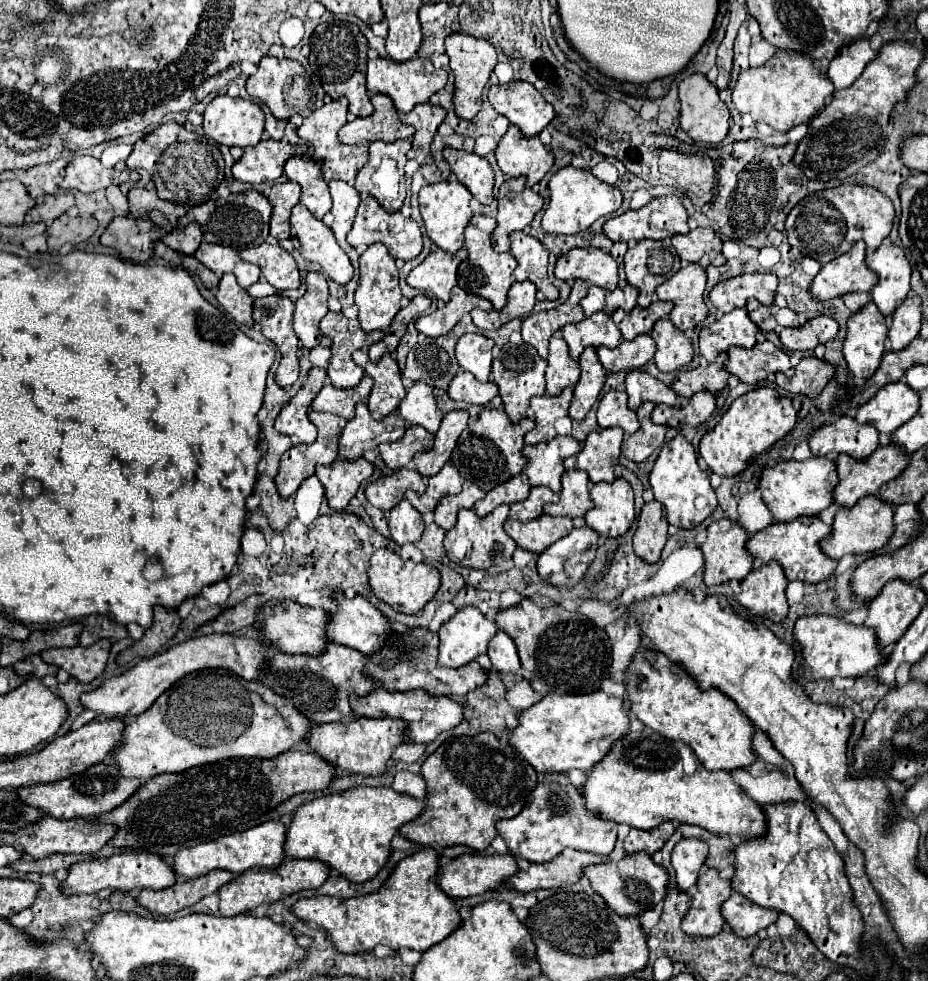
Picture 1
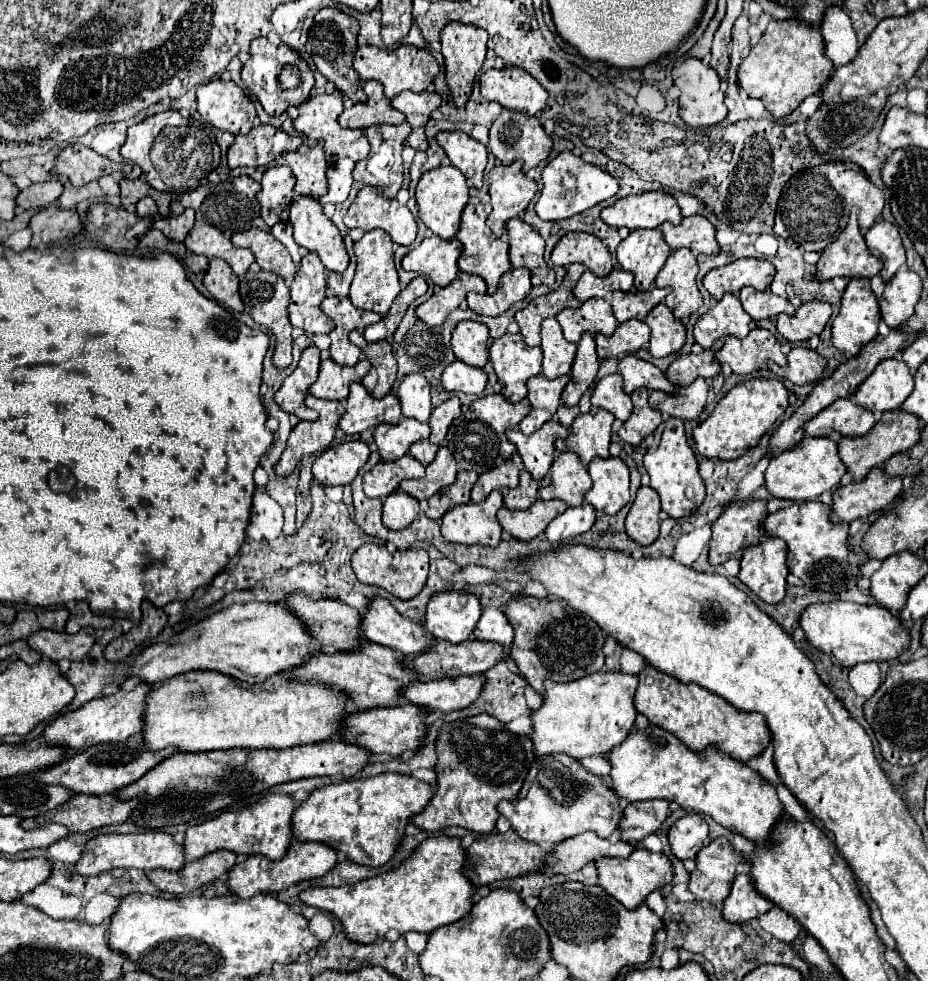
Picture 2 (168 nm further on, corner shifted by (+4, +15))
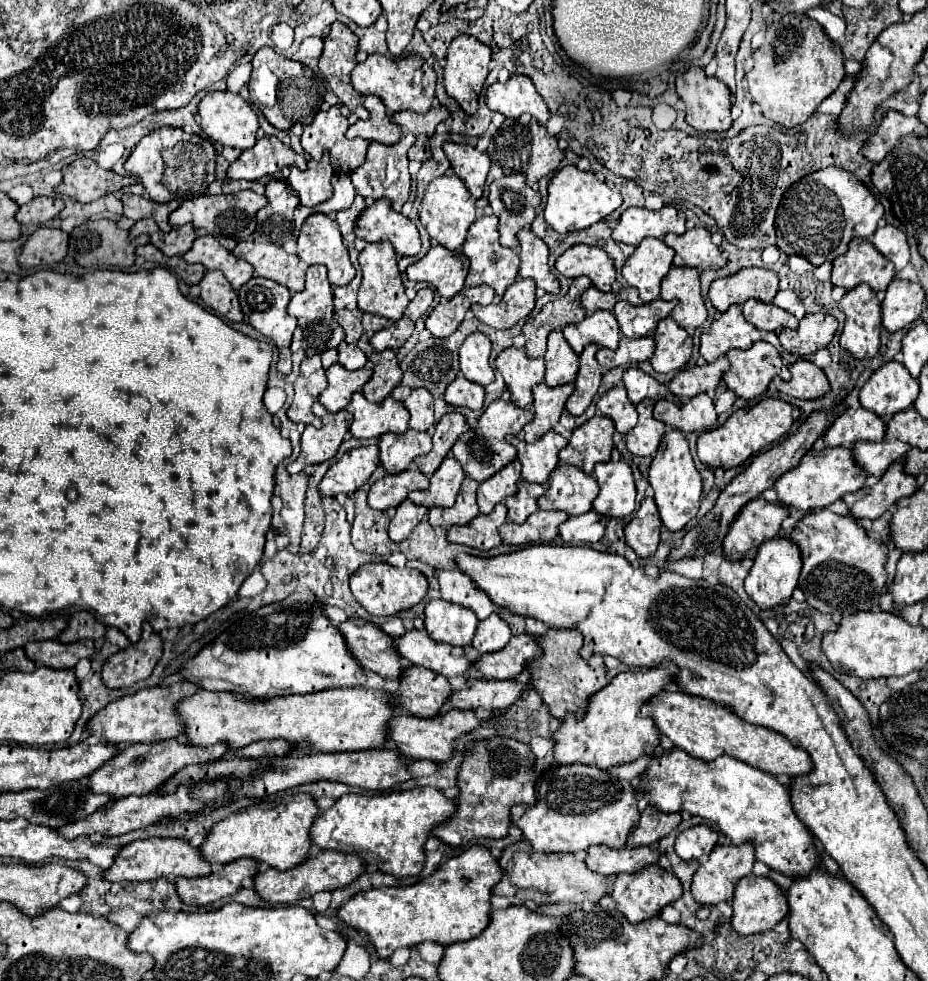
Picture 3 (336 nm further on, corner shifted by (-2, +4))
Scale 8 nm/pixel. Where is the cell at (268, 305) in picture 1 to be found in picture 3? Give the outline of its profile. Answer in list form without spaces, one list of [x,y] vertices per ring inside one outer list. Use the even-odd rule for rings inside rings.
[[[252,277],[248,283],[244,283],[240,289],[238,289],[238,299],[240,299],[240,307],[242,311],[246,313],[246,321],[258,329],[264,337],[270,337],[276,347],[278,347],[278,371],[280,373],[290,373],[292,371],[292,361],[290,361],[290,339],[292,339],[292,333],[296,329],[296,319],[290,317],[286,313],[286,307],[290,303],[290,293],[284,285],[278,285],[276,281],[270,281],[270,279],[264,279],[264,277]],[[252,309],[262,309],[262,311],[252,311]]]

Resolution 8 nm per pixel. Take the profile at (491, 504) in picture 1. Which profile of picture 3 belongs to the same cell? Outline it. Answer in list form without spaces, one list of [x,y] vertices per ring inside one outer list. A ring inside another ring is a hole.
[[[518,459],[502,467],[502,471],[492,475],[490,479],[482,481],[478,487],[478,497],[476,497],[480,513],[490,513],[496,503],[514,495],[518,481],[520,481],[520,461]]]

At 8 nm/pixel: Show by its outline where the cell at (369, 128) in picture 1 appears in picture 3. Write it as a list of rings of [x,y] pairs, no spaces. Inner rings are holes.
[[[368,95],[368,97],[364,97],[362,105],[370,113],[370,119],[368,121],[358,121],[356,125],[352,125],[348,129],[348,137],[350,139],[362,137],[366,141],[378,141],[378,143],[384,143],[384,145],[398,143],[398,139],[402,137],[400,127],[394,125],[390,121],[390,117],[386,115],[384,103],[378,97]]]

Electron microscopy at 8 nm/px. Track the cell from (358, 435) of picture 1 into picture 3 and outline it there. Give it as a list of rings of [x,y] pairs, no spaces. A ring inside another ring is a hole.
[[[358,391],[352,395],[354,421],[350,425],[350,433],[356,439],[380,437],[384,433],[404,433],[408,429],[408,411],[396,401],[392,395],[386,401],[370,403]]]

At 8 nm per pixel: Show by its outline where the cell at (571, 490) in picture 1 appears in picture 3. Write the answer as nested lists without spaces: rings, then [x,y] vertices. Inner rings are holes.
[[[558,465],[550,473],[546,493],[538,497],[536,503],[540,509],[562,509],[568,515],[582,515],[592,509],[592,501],[596,499],[596,495],[598,495],[598,481],[592,475],[586,475],[584,471],[572,465]]]

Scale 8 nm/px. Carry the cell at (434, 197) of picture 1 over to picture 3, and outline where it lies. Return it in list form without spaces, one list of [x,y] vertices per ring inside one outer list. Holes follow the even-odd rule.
[[[442,175],[442,177],[430,181],[430,185],[426,187],[426,193],[422,199],[422,209],[420,209],[420,223],[426,227],[428,235],[432,239],[436,239],[442,247],[460,249],[466,239],[468,227],[476,221],[474,203],[476,201],[468,193],[466,185],[456,175],[452,175],[452,177]]]

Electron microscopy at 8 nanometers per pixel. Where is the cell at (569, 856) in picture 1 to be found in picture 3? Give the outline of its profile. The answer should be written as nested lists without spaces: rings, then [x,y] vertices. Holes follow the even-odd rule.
[[[592,845],[586,851],[586,865],[602,875],[636,873],[646,865],[658,863],[660,851],[652,847],[622,847],[610,849],[606,845]]]

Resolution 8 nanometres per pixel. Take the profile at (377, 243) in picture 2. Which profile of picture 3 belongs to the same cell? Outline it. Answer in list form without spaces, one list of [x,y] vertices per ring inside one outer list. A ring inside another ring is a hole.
[[[386,241],[380,243],[368,243],[364,251],[358,255],[358,263],[362,267],[362,285],[358,289],[358,309],[364,313],[374,313],[380,317],[386,317],[390,321],[398,321],[408,307],[408,297],[404,293],[402,277],[396,265],[396,253],[394,247]]]

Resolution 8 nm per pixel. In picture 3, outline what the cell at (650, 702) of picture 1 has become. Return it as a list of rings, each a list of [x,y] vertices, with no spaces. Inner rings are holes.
[[[664,691],[658,695],[658,699],[652,699],[648,707],[642,707],[642,715],[650,715],[656,721],[656,727],[666,737],[670,737],[678,749],[686,751],[690,757],[700,761],[712,761],[720,755],[730,755],[770,775],[784,773],[788,777],[798,777],[812,771],[808,753],[788,743],[784,735],[766,727],[750,725],[744,719],[740,719],[730,707],[702,697]]]

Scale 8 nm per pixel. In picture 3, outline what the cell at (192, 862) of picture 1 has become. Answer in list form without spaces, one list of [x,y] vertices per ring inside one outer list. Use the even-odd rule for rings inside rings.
[[[306,793],[284,797],[278,803],[252,805],[216,823],[208,833],[206,843],[200,847],[200,853],[212,865],[226,865],[242,857],[252,857],[262,863],[268,863],[274,869],[286,871],[290,867],[296,867],[298,863],[304,863],[304,859],[308,857],[308,851],[312,847],[310,827],[318,813],[320,809],[316,801]]]

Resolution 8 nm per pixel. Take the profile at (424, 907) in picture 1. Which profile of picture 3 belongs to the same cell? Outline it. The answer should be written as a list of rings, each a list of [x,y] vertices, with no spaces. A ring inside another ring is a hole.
[[[482,845],[444,861],[428,879],[410,887],[378,887],[350,897],[338,911],[338,917],[366,933],[378,955],[388,959],[400,947],[412,947],[422,941],[452,945],[480,935],[490,921],[492,887],[502,879],[502,867]]]

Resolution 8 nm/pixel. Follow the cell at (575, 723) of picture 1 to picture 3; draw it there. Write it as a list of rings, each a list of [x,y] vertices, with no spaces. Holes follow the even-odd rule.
[[[662,663],[662,667],[646,669],[646,671],[624,671],[616,675],[604,689],[592,695],[588,703],[588,711],[582,719],[568,717],[562,727],[554,733],[554,759],[560,765],[584,763],[596,765],[600,769],[610,769],[614,765],[632,763],[642,755],[654,755],[662,733],[654,725],[652,717],[638,717],[638,709],[648,705],[652,697],[656,697],[666,685],[674,683],[678,675],[678,667],[674,663]]]

